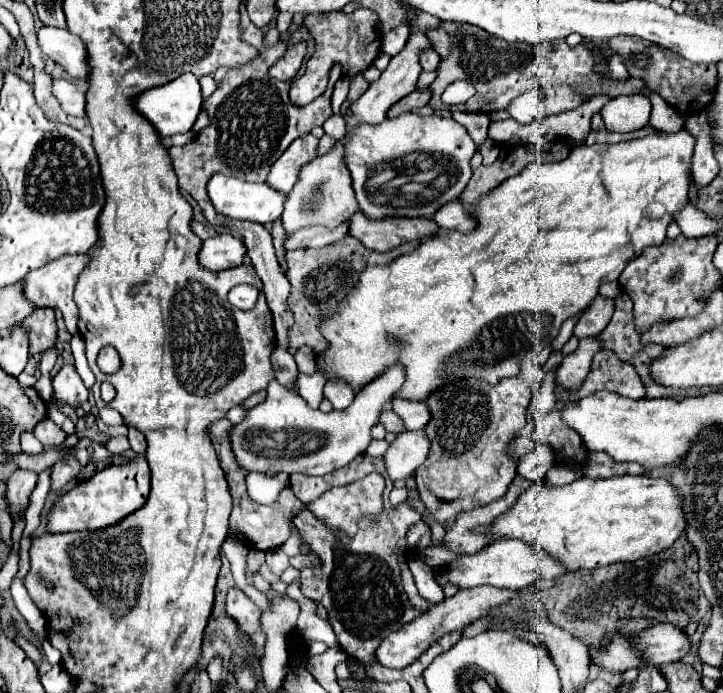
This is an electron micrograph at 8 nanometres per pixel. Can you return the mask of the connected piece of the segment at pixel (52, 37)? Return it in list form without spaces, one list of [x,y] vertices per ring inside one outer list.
[[[43,26],[37,32],[37,40],[41,50],[49,58],[53,58],[53,62],[59,64],[69,78],[73,78],[79,84],[87,84],[91,66],[87,48],[79,40],[79,36],[73,36],[69,30]]]

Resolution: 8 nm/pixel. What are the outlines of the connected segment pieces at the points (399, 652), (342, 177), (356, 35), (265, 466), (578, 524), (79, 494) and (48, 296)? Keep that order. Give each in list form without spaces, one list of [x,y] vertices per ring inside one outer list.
[[[477,586],[477,588],[467,588],[467,590],[459,590],[455,596],[445,598],[443,602],[439,602],[439,606],[433,606],[427,614],[423,614],[421,618],[415,618],[413,622],[409,622],[405,628],[399,628],[397,632],[389,634],[379,650],[377,650],[377,658],[383,666],[389,668],[403,668],[411,662],[415,662],[439,636],[465,628],[467,624],[475,622],[477,618],[483,618],[491,608],[505,604],[507,600],[511,600],[511,590],[505,588],[493,588],[493,586]]]
[[[339,138],[327,154],[315,158],[315,162],[309,162],[307,166],[303,166],[303,170],[299,174],[299,182],[289,192],[285,210],[281,216],[283,228],[287,234],[293,234],[295,230],[301,230],[303,226],[315,226],[315,224],[335,228],[341,222],[349,220],[359,210],[359,206],[355,206],[355,196],[351,190],[351,176],[345,166],[343,154],[345,154],[345,138]]]
[[[357,8],[351,14],[345,14],[345,12],[309,14],[303,20],[303,24],[313,34],[317,46],[315,46],[315,54],[307,62],[305,74],[291,82],[289,98],[295,106],[305,106],[325,92],[327,80],[329,80],[329,70],[335,62],[341,62],[343,76],[350,77],[361,73],[375,60],[375,56],[379,54],[379,44],[381,44],[379,34],[375,30],[377,16],[367,8]]]
[[[399,363],[395,364],[357,390],[349,408],[323,414],[321,410],[309,408],[299,394],[293,394],[277,380],[271,380],[267,400],[251,408],[247,418],[231,432],[235,458],[245,470],[267,474],[301,472],[309,476],[325,476],[337,468],[343,468],[367,450],[371,442],[371,428],[379,422],[379,414],[395,398],[403,382],[405,368]]]
[[[623,474],[623,476],[615,476],[615,478],[599,478],[599,480],[593,480],[593,478],[587,478],[583,476],[581,480],[575,480],[571,482],[569,486],[561,486],[561,488],[537,488],[537,486],[531,486],[525,490],[525,494],[519,496],[517,504],[507,512],[503,514],[491,528],[481,528],[481,530],[491,530],[493,534],[501,536],[501,538],[519,538],[519,540],[525,540],[529,542],[531,546],[535,546],[537,550],[545,550],[549,552],[551,556],[555,556],[559,562],[563,562],[565,566],[569,568],[579,568],[579,570],[591,570],[591,568],[597,568],[597,566],[605,566],[605,564],[613,564],[613,562],[635,562],[639,558],[645,558],[645,556],[651,556],[651,554],[657,554],[661,550],[665,550],[667,546],[671,546],[683,532],[685,532],[685,526],[687,526],[687,520],[685,520],[685,510],[683,510],[683,496],[679,494],[679,490],[665,478],[651,478],[651,476],[629,476],[629,474]]]
[[[137,456],[123,466],[109,466],[93,474],[85,482],[77,482],[67,494],[55,500],[47,516],[47,532],[73,532],[73,530],[97,530],[119,522],[133,510],[141,508],[149,496],[149,466],[147,460]]]
[[[73,254],[73,256],[61,256],[53,262],[49,262],[47,266],[39,268],[39,270],[33,270],[31,274],[27,274],[25,278],[25,294],[27,298],[37,306],[37,308],[59,308],[63,312],[63,318],[65,318],[65,324],[67,324],[67,330],[71,334],[77,334],[77,318],[79,318],[79,310],[73,302],[73,288],[75,288],[75,282],[79,278],[79,274],[87,268],[87,264],[91,262],[91,256],[89,254]]]

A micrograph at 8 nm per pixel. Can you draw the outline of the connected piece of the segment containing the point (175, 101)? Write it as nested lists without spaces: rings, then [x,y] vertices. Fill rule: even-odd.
[[[181,74],[173,82],[167,82],[163,86],[155,86],[155,88],[149,88],[149,90],[137,94],[133,100],[133,108],[137,110],[137,114],[141,114],[145,120],[151,122],[151,126],[157,130],[159,138],[167,138],[167,136],[191,130],[191,126],[195,124],[195,120],[201,112],[201,102],[203,102],[203,98],[201,98],[201,86],[199,86],[197,76]]]

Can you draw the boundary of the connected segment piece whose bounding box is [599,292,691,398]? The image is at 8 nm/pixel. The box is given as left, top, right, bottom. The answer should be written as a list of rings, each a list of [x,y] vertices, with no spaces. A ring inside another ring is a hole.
[[[621,292],[617,298],[615,298],[615,314],[611,318],[611,322],[607,324],[607,328],[599,334],[599,338],[603,340],[603,348],[609,348],[613,350],[616,356],[622,361],[635,366],[637,374],[641,376],[641,382],[645,386],[645,398],[661,398],[663,394],[691,394],[691,388],[685,388],[685,390],[675,390],[675,388],[669,388],[669,386],[663,386],[659,382],[655,382],[651,378],[651,364],[665,352],[665,346],[661,344],[647,344],[647,346],[641,346],[639,344],[639,332],[635,330],[635,324],[633,324],[633,302],[631,298],[627,298],[625,292]]]

